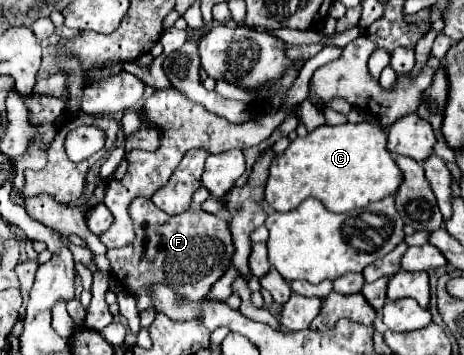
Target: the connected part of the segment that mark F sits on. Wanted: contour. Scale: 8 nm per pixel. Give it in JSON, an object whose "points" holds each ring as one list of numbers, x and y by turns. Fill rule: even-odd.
{"points":[[135,198,129,204,129,216,133,220,135,240,129,246,123,246,123,248,117,248,117,250,107,250,107,258,109,258,109,264,111,264,111,278,121,282,121,288,135,298,137,310,139,312,149,308,155,310,150,297,150,290,151,286,157,284,157,282,169,286,175,294,179,294,187,302,203,300,207,296,207,290,211,290,211,286,225,272,225,268,231,262,231,256,235,252,231,232,229,232,229,224,225,220,213,216,213,214,203,212,201,208,191,208,183,214,177,214,177,216,163,214,163,210,159,210,147,198]]}

